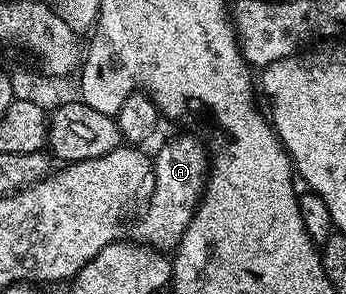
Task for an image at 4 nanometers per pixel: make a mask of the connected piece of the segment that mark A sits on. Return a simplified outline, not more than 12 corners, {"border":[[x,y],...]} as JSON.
{"border":[[173,135],[151,159],[149,204],[133,227],[172,252],[201,202],[207,147]]}

